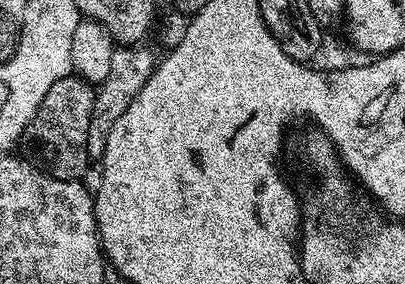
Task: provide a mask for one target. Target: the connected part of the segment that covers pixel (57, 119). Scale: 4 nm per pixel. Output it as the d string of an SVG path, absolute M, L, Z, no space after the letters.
M72 74L61 78L61 82L53 82L37 114L23 131L25 148L27 144L28 150L32 152L30 155L38 161L43 171L53 178L83 180L86 177L87 164L89 165L87 155L89 122L93 114L94 101L95 88L82 77Z

